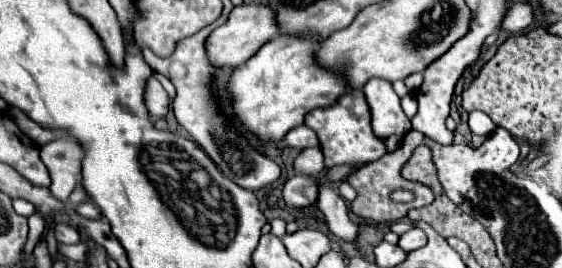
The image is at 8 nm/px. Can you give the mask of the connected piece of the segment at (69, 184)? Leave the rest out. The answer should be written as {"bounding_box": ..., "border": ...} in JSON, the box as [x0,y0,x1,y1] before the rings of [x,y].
{"bounding_box":[40,138,84,200],"border":[[[68,138],[54,140],[40,148],[40,158],[44,160],[44,164],[52,174],[50,192],[58,200],[68,200],[70,192],[74,190],[80,176],[78,160],[84,158],[82,154],[84,154],[84,146]]]}

